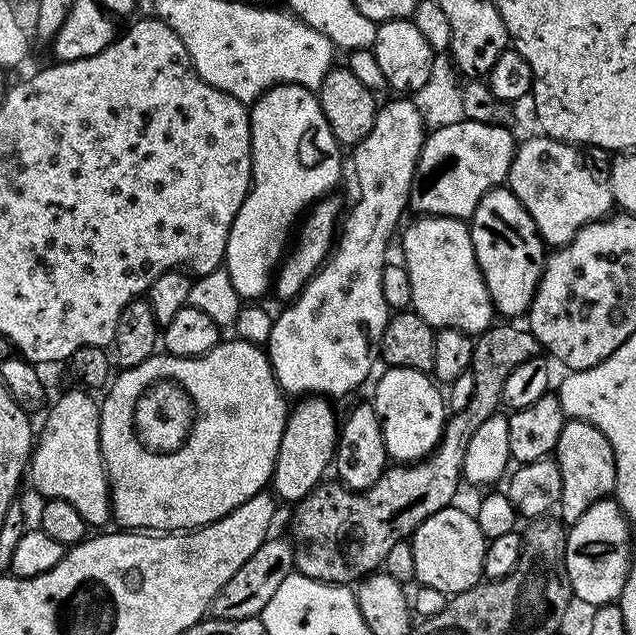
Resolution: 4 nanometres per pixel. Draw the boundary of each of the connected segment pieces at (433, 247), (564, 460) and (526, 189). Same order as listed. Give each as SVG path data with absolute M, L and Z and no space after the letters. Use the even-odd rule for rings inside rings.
M420 216L405 230L400 248L404 251L402 263L410 274L411 311L417 312L434 330L457 328L460 332L479 334L492 327L492 299L484 276L480 273L472 245L472 234L465 221L456 220L453 216Z
M569 419L556 443L554 459L562 474L562 494L558 505L558 516L565 525L571 526L594 506L594 502L607 500L616 490L616 459L614 450L602 434L585 420Z
M535 135L517 143L506 184L530 214L545 245L568 244L582 226L592 220L603 220L613 211L612 191L607 175L595 172L577 145Z

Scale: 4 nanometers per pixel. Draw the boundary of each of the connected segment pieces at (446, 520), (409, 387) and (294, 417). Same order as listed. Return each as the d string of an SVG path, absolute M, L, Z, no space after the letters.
M449 506L430 514L426 522L416 527L410 537L413 552L413 577L426 588L455 594L470 590L481 583L484 576L484 555L488 540L478 530L478 522L471 511L463 512L457 506Z
M385 367L376 384L374 407L384 435L389 457L396 462L415 462L428 455L440 439L446 423L446 400L427 372L413 368Z
M309 394L291 405L270 481L271 491L279 499L305 500L325 479L324 471L329 471L333 463L338 439L338 416L336 420L336 412L328 404L331 403L325 397Z

